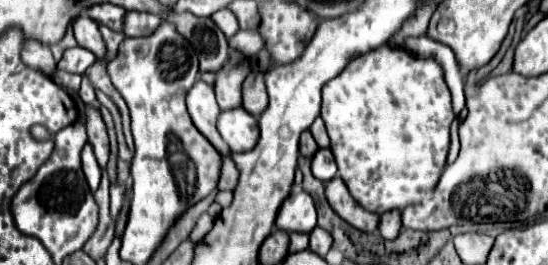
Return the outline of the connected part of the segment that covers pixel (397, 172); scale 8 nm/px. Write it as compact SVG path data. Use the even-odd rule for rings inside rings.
M381 45L351 61L341 75L323 85L321 119L331 137L331 151L339 167L337 175L345 181L361 207L383 215L423 201L439 181L449 151L449 127L455 113L443 69L435 59L421 59L405 49Z

